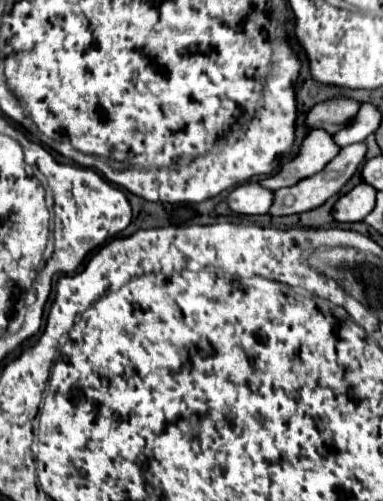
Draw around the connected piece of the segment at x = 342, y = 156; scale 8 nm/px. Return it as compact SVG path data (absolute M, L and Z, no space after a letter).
M356 143L356 145L348 145L344 149L338 151L338 155L324 167L324 171L308 177L308 179L302 179L300 183L288 187L288 189L278 189L274 193L274 201L272 201L272 207L268 209L268 215L274 215L274 217L284 217L284 215L296 215L296 213L304 213L304 211L312 211L320 205L324 205L332 195L336 195L344 185L346 181L354 175L354 171L358 169L358 165L362 163L364 159L364 153L366 153L366 145L364 143Z

